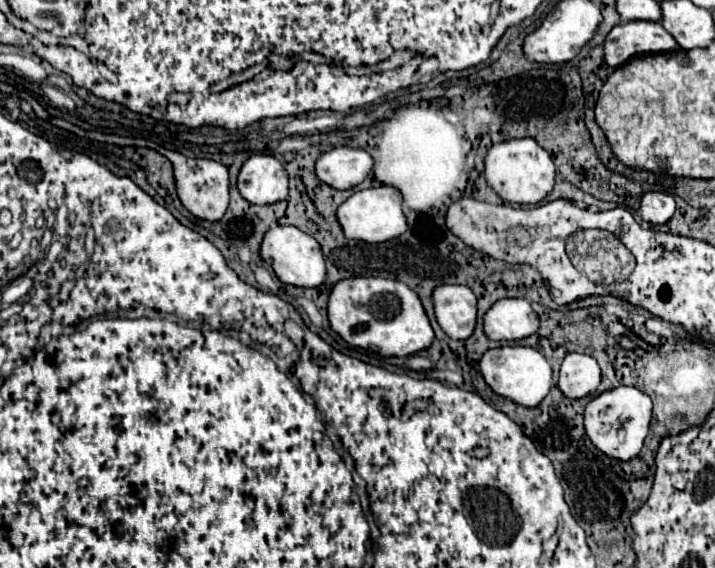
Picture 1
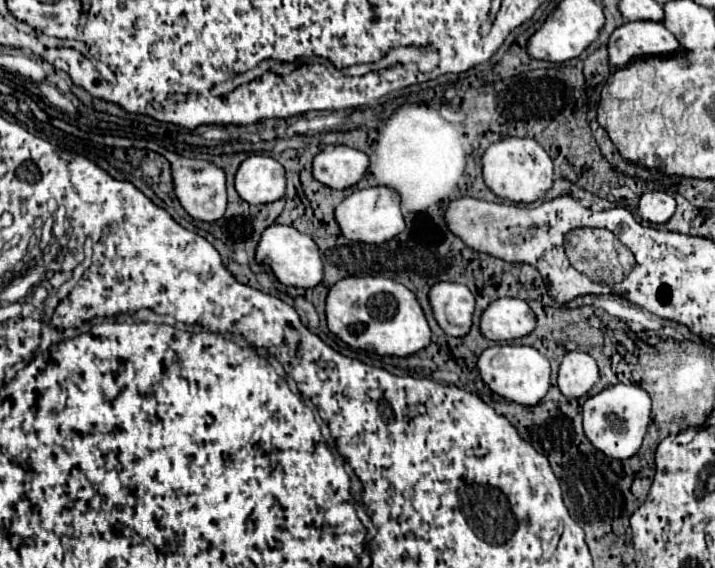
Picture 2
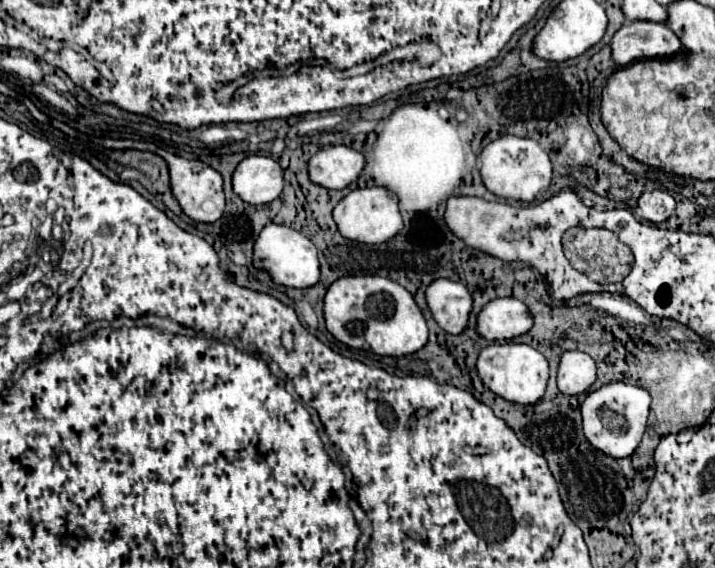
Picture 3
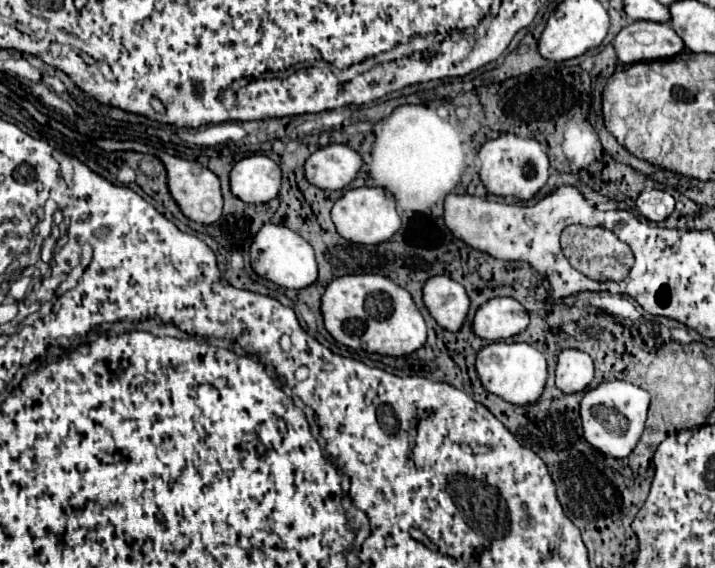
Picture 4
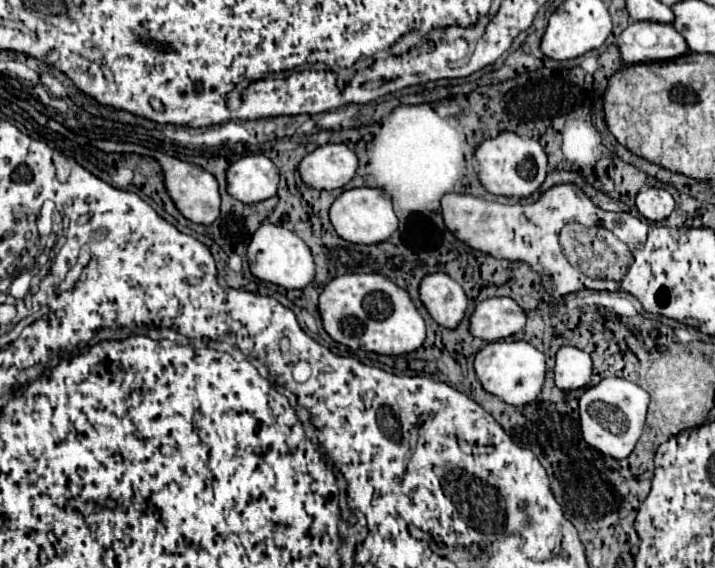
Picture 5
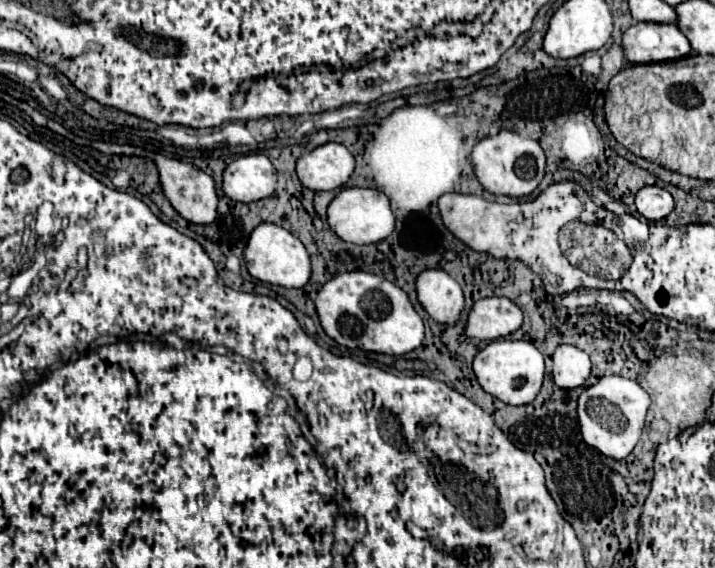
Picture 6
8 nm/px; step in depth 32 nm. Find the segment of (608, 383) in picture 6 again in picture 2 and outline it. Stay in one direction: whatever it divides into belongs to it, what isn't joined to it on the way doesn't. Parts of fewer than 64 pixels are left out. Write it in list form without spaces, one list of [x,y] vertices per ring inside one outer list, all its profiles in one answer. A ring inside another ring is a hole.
[[[614,384],[590,396],[582,406],[582,416],[584,416],[584,432],[592,442],[592,446],[602,450],[610,458],[624,460],[634,456],[642,444],[642,438],[650,422],[650,396],[640,386]]]

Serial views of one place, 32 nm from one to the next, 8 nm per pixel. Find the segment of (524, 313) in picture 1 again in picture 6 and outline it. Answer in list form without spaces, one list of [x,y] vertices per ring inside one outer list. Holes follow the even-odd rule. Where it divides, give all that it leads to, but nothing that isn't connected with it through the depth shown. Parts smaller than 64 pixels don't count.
[[[482,298],[474,302],[468,320],[466,336],[476,340],[496,340],[512,334],[522,326],[522,312],[510,298]]]

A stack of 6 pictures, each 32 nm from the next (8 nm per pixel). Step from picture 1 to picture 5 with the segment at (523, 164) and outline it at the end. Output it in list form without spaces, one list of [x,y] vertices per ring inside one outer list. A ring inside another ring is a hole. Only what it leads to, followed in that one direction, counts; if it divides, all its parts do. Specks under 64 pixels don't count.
[[[500,132],[496,138],[484,140],[474,158],[478,160],[478,178],[482,186],[496,196],[512,196],[512,198],[528,198],[534,194],[546,178],[546,152],[544,148],[526,136],[518,136],[514,132]]]

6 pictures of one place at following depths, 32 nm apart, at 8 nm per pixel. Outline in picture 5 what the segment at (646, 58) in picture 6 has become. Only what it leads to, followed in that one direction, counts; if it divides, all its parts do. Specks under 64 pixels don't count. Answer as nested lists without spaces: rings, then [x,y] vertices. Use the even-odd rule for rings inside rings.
[[[634,22],[618,38],[622,60],[628,64],[674,60],[688,52],[688,42],[672,24]]]

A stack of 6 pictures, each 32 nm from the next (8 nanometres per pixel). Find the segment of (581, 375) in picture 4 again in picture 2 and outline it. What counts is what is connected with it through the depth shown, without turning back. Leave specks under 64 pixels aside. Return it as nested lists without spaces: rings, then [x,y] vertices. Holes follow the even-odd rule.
[[[566,352],[558,370],[558,388],[564,396],[584,396],[598,382],[598,366],[586,352]]]

